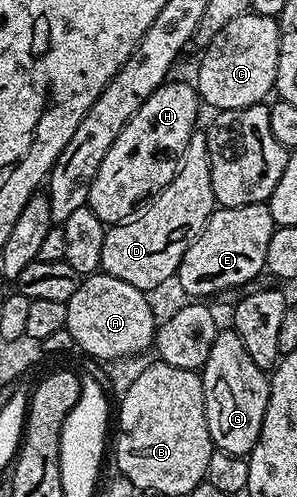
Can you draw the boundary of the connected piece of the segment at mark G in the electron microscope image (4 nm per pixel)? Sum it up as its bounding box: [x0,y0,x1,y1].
[200,330,270,457]

